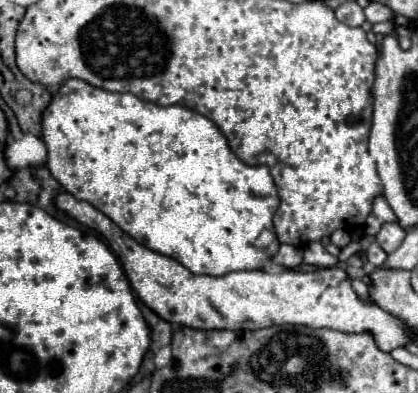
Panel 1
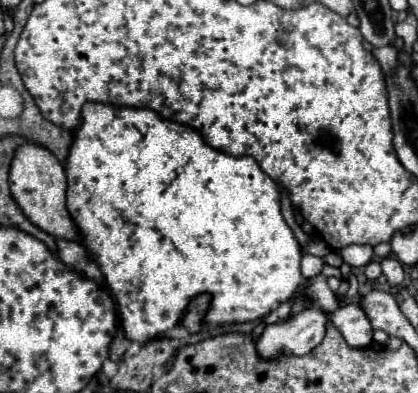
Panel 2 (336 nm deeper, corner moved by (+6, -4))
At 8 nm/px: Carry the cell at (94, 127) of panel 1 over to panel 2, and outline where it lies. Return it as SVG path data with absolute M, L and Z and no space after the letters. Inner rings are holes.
M87 103L83 107L83 123L75 131L73 145L69 149L65 173L67 173L67 211L77 225L77 231L81 235L81 243L87 249L89 259L93 259L107 281L107 287L111 289L119 313L123 319L123 333L129 341L135 343L149 343L155 337L167 333L169 329L177 327L189 307L189 303L203 295L211 295L211 303L207 313L203 315L203 323L215 323L215 325L225 325L225 323L247 323L247 321L257 321L265 319L271 311L275 311L281 303L291 301L291 297L297 293L303 275L301 275L301 245L297 237L293 235L291 227L285 223L281 215L281 203L279 203L279 187L277 183L257 167L257 161L249 155L245 157L233 157L221 151L211 149L201 135L191 129L189 125L179 125L173 121L161 119L155 111L151 109L133 109L133 107L113 107L113 105L101 105L101 103Z

